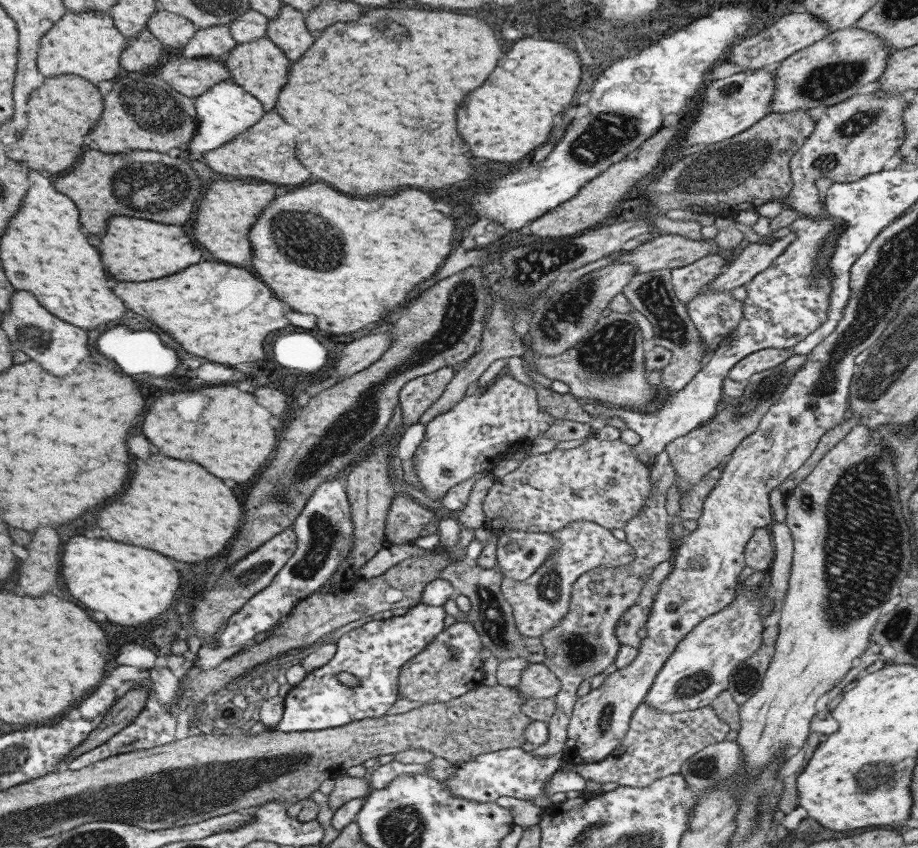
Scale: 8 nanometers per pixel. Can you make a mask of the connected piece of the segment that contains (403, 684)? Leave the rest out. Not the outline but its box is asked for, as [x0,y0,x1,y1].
[397,622,484,702]

